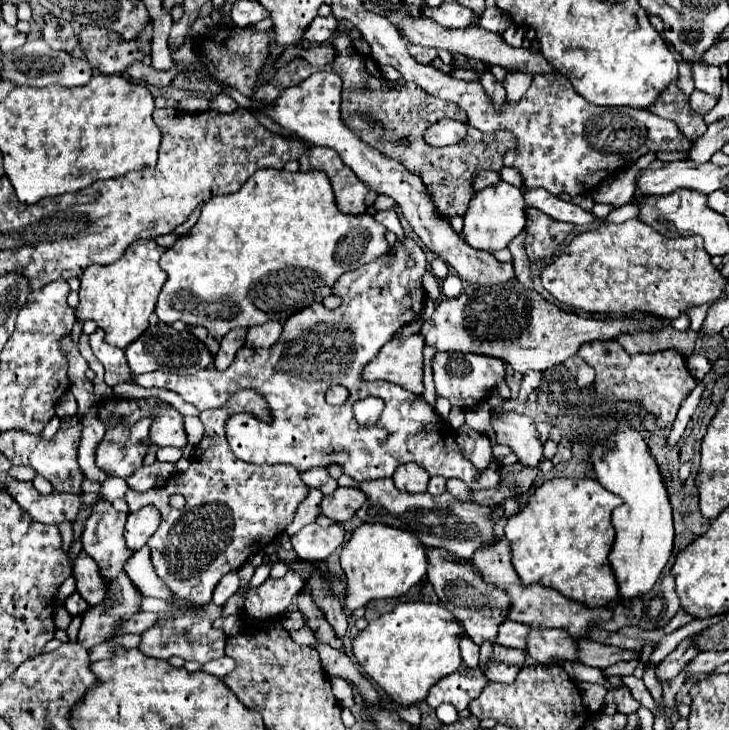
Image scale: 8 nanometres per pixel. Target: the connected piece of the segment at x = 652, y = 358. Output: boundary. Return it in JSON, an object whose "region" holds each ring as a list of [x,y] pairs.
{"region":[[[591,341],[581,345],[577,355],[595,369],[595,397],[611,403],[627,401],[639,405],[647,415],[657,419],[661,429],[667,429],[681,405],[681,401],[693,391],[697,379],[687,371],[685,357],[675,349],[665,349],[657,353],[637,353],[629,355],[617,341]]]}

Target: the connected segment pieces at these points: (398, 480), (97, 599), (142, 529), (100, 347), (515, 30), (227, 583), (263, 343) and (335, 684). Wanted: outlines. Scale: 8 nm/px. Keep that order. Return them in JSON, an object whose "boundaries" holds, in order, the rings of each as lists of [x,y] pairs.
{"boundaries":[[[[401,465],[401,469],[397,469],[397,473],[393,475],[393,481],[395,481],[395,487],[401,491],[423,493],[427,491],[429,475],[419,465]]],[[[81,551],[79,557],[73,561],[73,577],[77,579],[77,591],[79,591],[79,595],[91,607],[101,605],[107,599],[109,587],[103,581],[97,563],[85,551]]],[[[139,509],[137,513],[131,513],[127,517],[127,523],[125,523],[125,531],[123,531],[123,537],[125,537],[125,545],[129,551],[139,551],[147,539],[155,533],[157,529],[157,523],[159,523],[159,513],[157,509]]],[[[97,329],[93,335],[89,335],[89,341],[91,341],[91,349],[93,349],[95,357],[105,367],[105,383],[109,387],[113,387],[113,385],[125,381],[125,377],[129,377],[129,367],[125,365],[123,349],[105,343],[103,337],[105,337],[105,331]]],[[[517,25],[507,27],[507,29],[501,33],[501,37],[503,37],[505,43],[511,45],[511,47],[521,47],[525,38],[524,31],[521,31],[521,27],[517,27]]],[[[229,573],[229,575],[225,575],[225,579],[219,581],[217,591],[213,593],[213,603],[221,607],[237,591],[239,591],[239,577],[237,577],[237,573]]],[[[267,321],[257,327],[249,327],[247,333],[247,347],[271,347],[277,343],[281,335],[281,323],[279,321]]],[[[331,679],[331,687],[333,687],[333,695],[339,699],[339,703],[343,707],[351,707],[353,705],[353,687],[347,681]]]]}

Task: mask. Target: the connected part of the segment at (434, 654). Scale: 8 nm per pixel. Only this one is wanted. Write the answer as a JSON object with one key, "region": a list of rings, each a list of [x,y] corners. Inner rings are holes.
{"region":[[[403,603],[371,621],[353,639],[353,653],[363,673],[371,677],[401,707],[425,699],[429,687],[455,673],[461,665],[459,641],[463,629],[449,609],[433,603]]]}

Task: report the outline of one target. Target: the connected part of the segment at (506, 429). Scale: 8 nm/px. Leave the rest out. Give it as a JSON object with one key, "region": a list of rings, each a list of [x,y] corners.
{"region":[[[517,411],[491,413],[491,431],[495,433],[497,443],[509,445],[519,457],[521,465],[537,467],[543,459],[541,441],[535,439],[535,421]]]}

